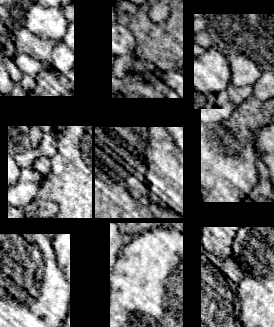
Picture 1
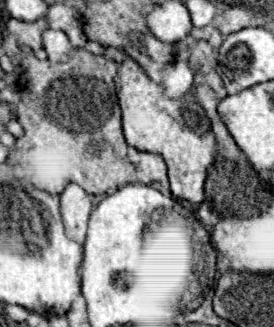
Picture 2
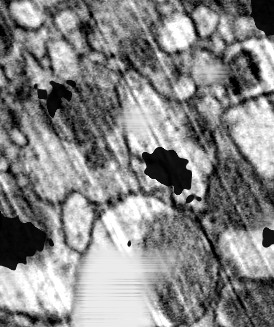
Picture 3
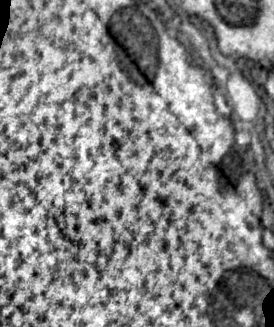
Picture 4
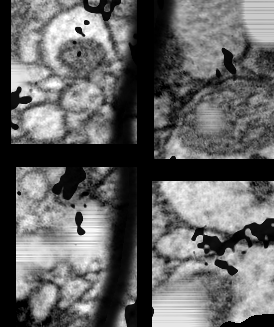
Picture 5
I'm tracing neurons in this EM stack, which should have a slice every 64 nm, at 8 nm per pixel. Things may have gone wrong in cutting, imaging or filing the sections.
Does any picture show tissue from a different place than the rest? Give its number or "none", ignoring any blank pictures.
4

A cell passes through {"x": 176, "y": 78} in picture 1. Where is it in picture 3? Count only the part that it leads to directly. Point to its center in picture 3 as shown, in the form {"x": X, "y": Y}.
{"x": 185, "y": 88}

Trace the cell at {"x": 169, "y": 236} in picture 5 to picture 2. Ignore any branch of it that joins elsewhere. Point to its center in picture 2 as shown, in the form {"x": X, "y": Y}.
{"x": 75, "y": 202}

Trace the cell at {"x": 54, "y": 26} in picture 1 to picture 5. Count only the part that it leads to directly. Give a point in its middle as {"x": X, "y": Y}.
{"x": 41, "y": 308}

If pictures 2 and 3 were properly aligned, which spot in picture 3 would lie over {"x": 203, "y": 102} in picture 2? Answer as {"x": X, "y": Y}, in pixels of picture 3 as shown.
{"x": 207, "y": 112}

